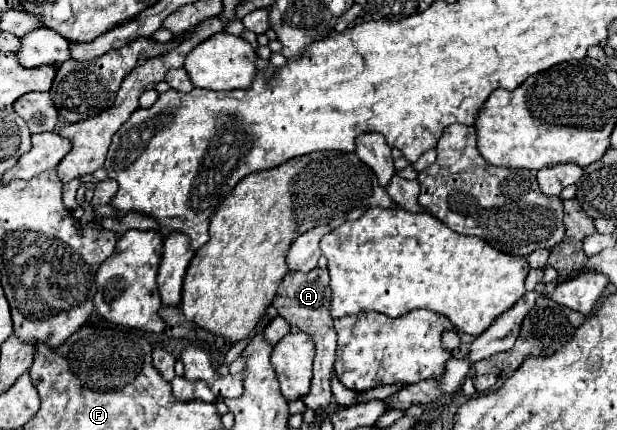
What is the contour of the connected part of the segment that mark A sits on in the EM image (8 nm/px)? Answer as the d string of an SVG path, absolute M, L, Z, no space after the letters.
M314 268L312 272L294 272L290 270L272 300L272 306L278 310L278 316L282 316L290 326L296 326L300 332L308 334L316 344L316 358L314 358L314 376L310 392L306 394L304 404L312 410L326 410L332 404L332 392L330 392L330 374L334 370L334 356L336 356L336 330L332 326L330 316L330 286L328 286L328 270Z

